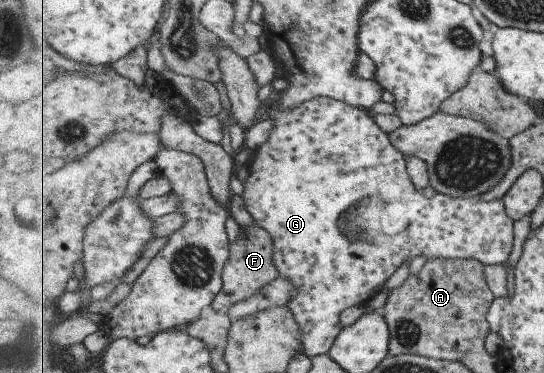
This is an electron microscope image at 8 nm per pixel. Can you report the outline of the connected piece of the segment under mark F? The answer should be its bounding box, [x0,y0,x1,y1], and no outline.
[210,223,279,312]

